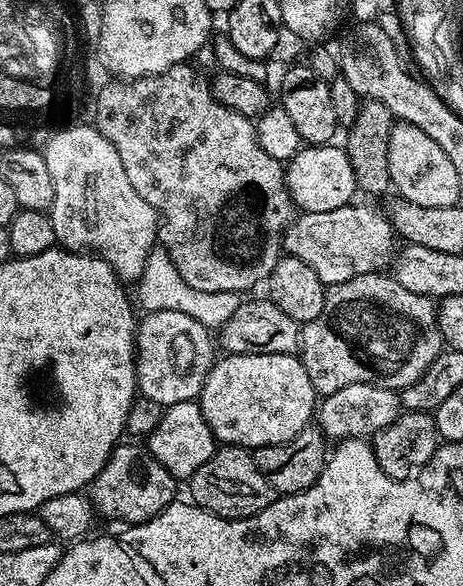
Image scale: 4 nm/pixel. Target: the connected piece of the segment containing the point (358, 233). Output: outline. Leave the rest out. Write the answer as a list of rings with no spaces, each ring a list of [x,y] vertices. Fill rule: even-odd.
[[[357,204],[332,208],[332,212],[299,213],[289,227],[289,234],[290,246],[294,249],[291,250],[293,257],[304,260],[304,264],[308,264],[308,268],[312,268],[312,272],[316,272],[316,276],[320,276],[320,280],[327,287],[338,286],[341,282],[347,282],[361,274],[381,271],[385,267],[382,265],[386,261],[389,263],[395,253],[396,235],[394,227],[390,225],[389,217],[383,211],[381,214],[378,210],[369,210],[368,207]]]

